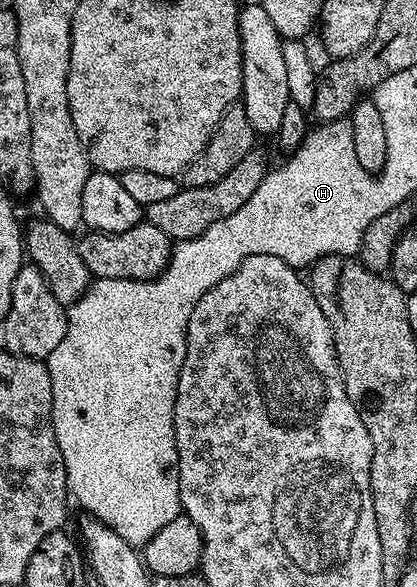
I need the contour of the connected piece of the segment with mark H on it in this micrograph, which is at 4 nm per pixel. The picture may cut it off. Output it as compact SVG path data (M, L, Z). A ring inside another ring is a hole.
M341 119L320 123L307 134L300 148L289 156L288 162L281 169L273 168L258 183L258 191L250 195L250 200L242 203L234 215L230 215L224 221L214 223L202 231L193 241L177 241L172 250L172 257L168 260L168 265L159 277L152 277L148 281L135 281L134 279L96 279L89 284L87 291L74 302L67 306L68 326L66 335L58 347L46 359L48 370L50 371L50 383L52 384L52 422L54 423L54 435L58 447L62 451L62 459L66 467L66 479L68 480L68 491L71 500L77 501L84 508L83 512L89 516L96 517L102 523L106 523L126 543L134 547L142 547L170 519L181 516L180 508L180 480L178 479L178 447L176 446L176 428L174 427L174 403L176 402L176 392L178 391L178 379L182 371L182 363L186 359L186 343L188 342L188 324L190 315L194 315L194 307L206 291L210 291L226 275L230 275L239 267L250 255L274 255L282 259L287 265L293 267L311 267L316 261L324 256L344 256L352 257L359 254L360 245L364 241L366 231L378 215L386 215L388 209L393 209L398 204L396 196L388 191L388 186L383 184L381 178L375 173L366 171L362 163L358 163L358 155L354 155L354 135L352 134L351 120Z

